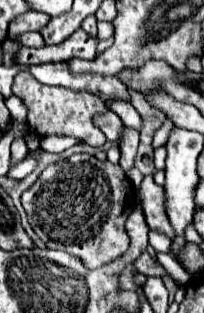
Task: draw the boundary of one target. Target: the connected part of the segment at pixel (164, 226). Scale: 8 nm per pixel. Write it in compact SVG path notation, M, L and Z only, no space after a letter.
M148 175L148 177L144 177L144 181L136 189L136 193L138 193L138 201L140 201L148 227L166 233L168 237L174 237L174 231L172 231L172 227L166 219L166 211L164 211L164 187L156 185L154 179Z

